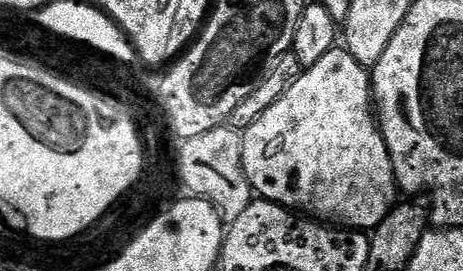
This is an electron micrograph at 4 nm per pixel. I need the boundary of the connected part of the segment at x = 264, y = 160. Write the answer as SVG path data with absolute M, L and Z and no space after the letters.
M336 46L331 48L329 54L325 54L325 58L321 58L321 62L317 62L313 67L304 70L297 78L297 82L293 82L293 86L289 86L289 90L285 90L285 94L281 94L281 98L277 98L277 102L273 102L273 106L269 106L269 110L265 110L265 114L261 114L261 118L257 118L257 122L253 122L253 126L242 129L242 134L243 169L252 189L262 199L271 200L282 208L298 210L311 218L338 222L347 230L374 230L378 228L380 222L386 216L390 216L393 201L396 199L394 196L395 192L397 193L397 185L395 183L395 171L389 158L389 150L385 146L383 135L380 134L376 117L373 115L371 77L368 69L363 68L361 62L357 62L357 58L353 58L353 54L347 52L346 47Z

